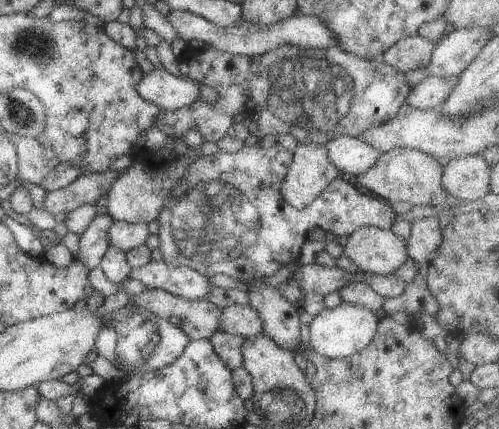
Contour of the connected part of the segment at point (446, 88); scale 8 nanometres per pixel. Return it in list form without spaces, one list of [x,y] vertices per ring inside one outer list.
[[[461,75],[454,77],[426,76],[413,88],[405,99],[407,105],[412,105],[414,109],[438,108],[443,101],[448,99],[450,93]]]

